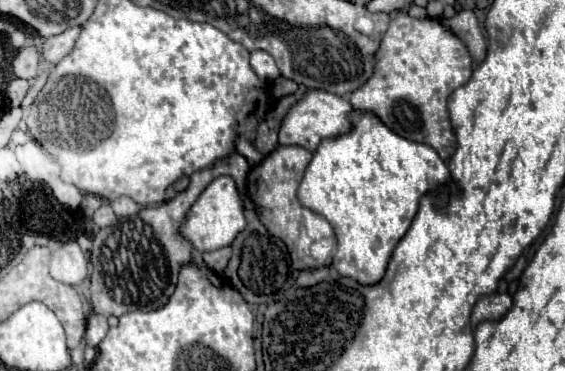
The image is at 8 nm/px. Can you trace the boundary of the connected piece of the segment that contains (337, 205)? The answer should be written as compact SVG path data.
M352 109L350 121L352 127L348 133L322 139L304 171L302 183L298 187L298 199L304 207L326 217L326 221L332 225L334 235L338 239L338 249L332 261L336 271L344 277L356 279L362 285L374 285L384 277L386 265L396 243L404 237L418 211L420 197L436 189L436 185L448 181L450 171L446 163L438 157L438 153L430 149L430 145L408 141L396 135L372 111Z

